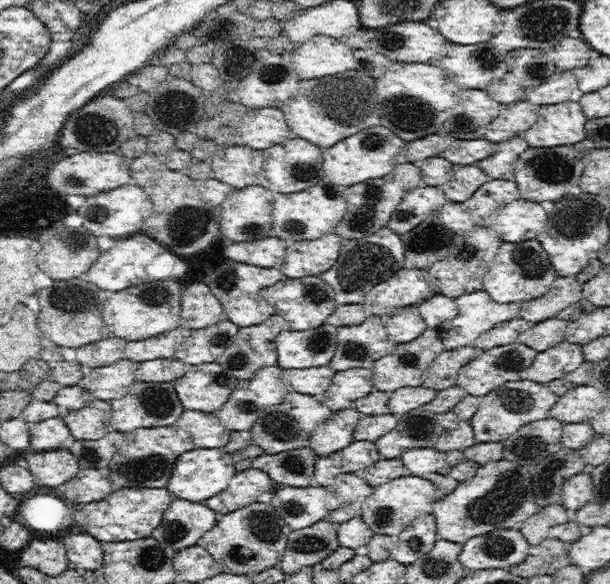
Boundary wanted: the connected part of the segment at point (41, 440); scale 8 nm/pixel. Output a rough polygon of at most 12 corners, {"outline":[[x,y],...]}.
{"outline":[[59,414],[30,427],[31,451],[59,449],[70,428]]}

